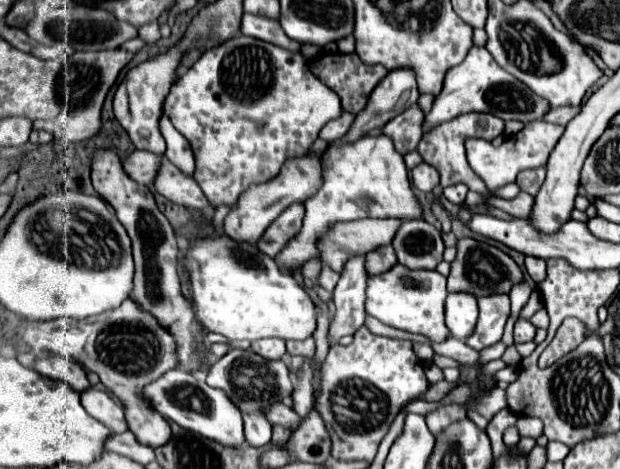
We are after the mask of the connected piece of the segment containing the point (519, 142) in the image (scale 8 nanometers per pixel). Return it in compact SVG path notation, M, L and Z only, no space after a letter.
M535 120L535 122L529 122L527 128L523 128L523 132L509 136L501 146L493 146L485 138L467 138L465 140L467 162L473 168L473 172L485 182L485 186L495 192L505 184L513 184L519 172L545 166L551 150L555 148L555 144L563 136L563 132L565 132L565 126Z

